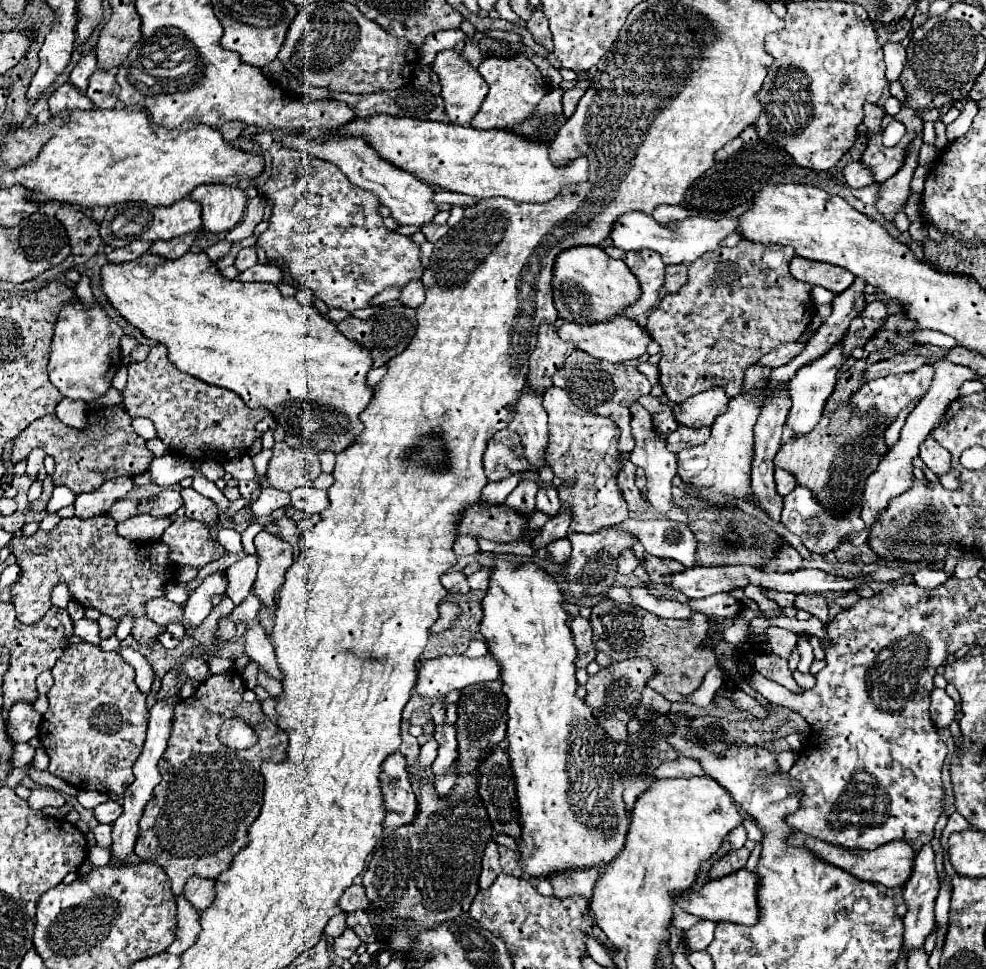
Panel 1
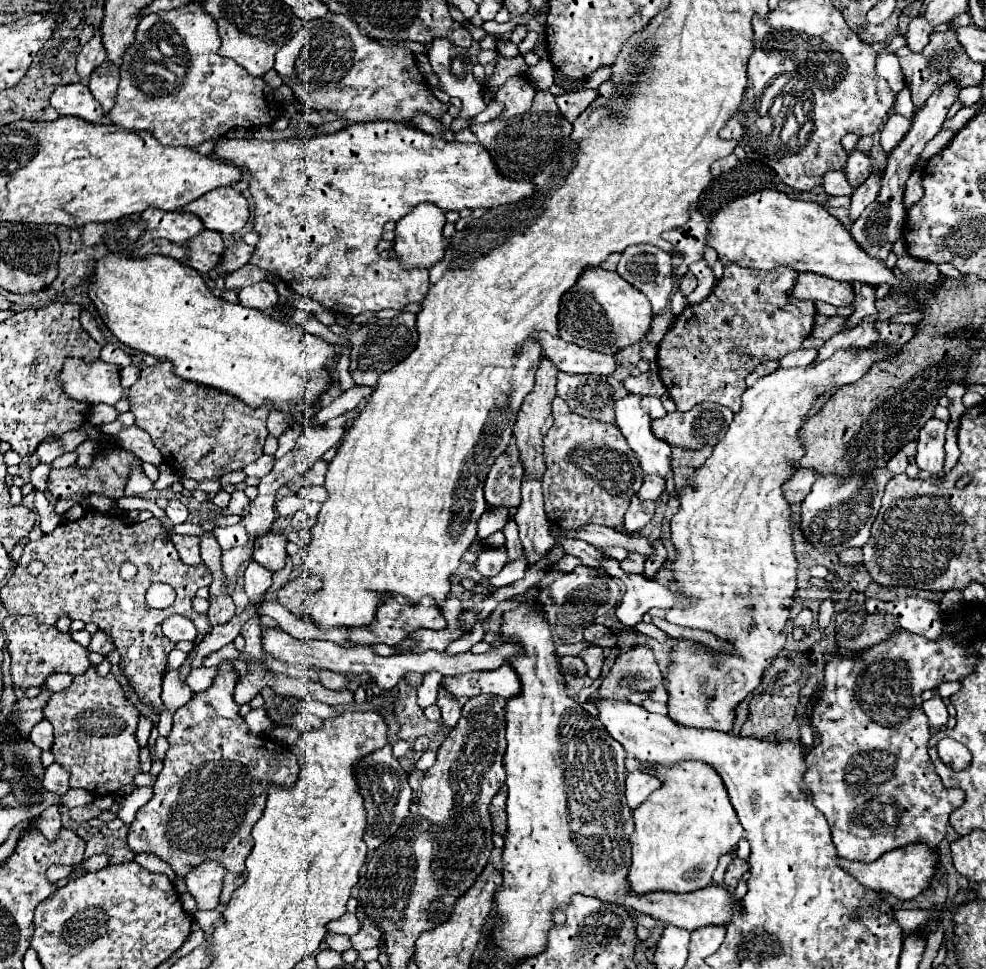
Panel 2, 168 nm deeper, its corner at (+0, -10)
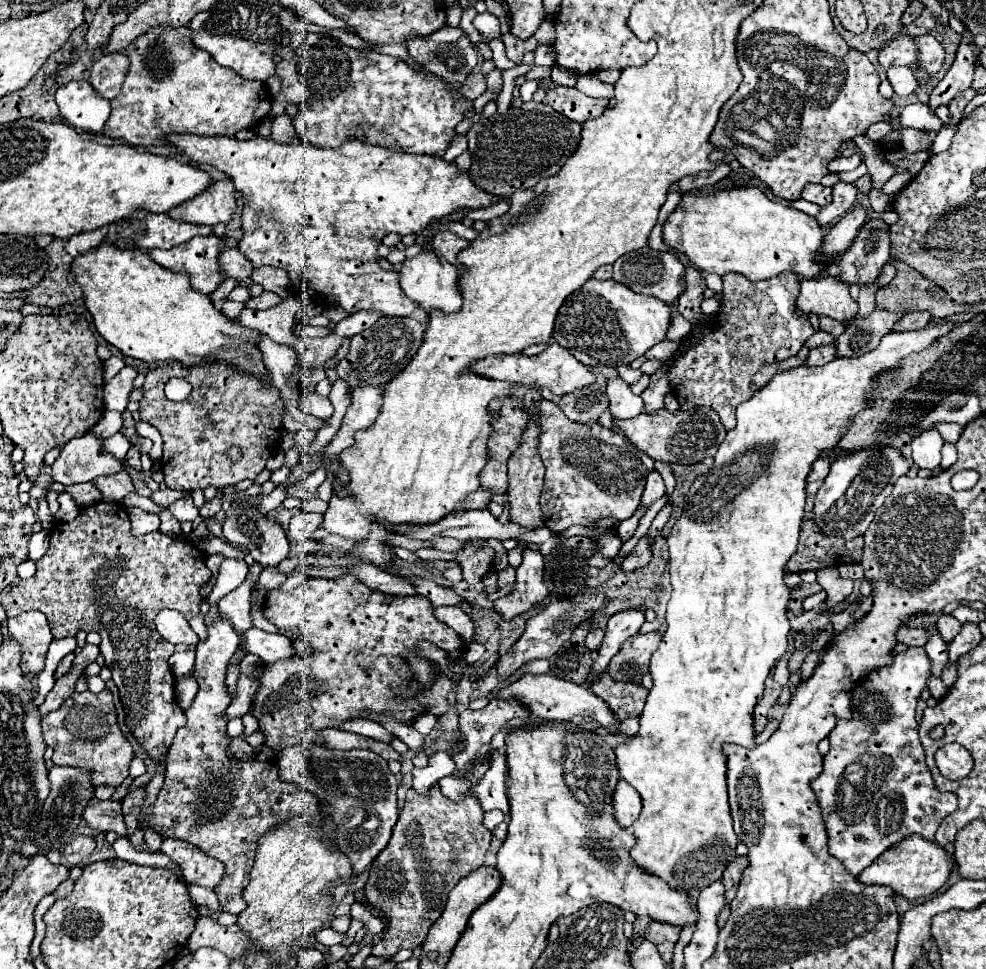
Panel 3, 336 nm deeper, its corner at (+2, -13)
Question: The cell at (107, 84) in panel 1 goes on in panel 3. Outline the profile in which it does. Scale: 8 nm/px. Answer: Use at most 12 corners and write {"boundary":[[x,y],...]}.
{"boundary":[[125,54],[95,60],[89,82],[97,94],[119,94],[129,60]]}

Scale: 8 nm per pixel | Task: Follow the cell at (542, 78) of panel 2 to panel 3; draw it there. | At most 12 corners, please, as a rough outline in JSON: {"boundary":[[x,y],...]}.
{"boundary":[[525,80],[521,84],[521,98],[529,102],[541,80]]}

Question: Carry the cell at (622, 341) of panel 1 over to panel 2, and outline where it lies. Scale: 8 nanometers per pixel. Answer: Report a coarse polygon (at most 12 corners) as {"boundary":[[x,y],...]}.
{"boundary":[[537,331],[541,357],[569,375],[611,375],[613,355]]}

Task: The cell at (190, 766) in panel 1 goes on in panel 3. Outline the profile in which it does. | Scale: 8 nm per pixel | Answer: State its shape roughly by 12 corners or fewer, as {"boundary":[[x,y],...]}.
{"boundary":[[217,616],[199,692],[145,826],[221,860],[245,908],[259,836],[319,800],[275,758],[227,756],[225,674],[241,640]]}

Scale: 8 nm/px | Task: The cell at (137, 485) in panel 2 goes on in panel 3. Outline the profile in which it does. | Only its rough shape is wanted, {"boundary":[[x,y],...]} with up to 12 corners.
{"boundary":[[123,434],[105,440],[105,450],[129,468],[125,454],[129,442]]}

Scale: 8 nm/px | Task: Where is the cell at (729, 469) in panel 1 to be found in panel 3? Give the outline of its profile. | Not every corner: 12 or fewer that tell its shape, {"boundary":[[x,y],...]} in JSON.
{"boundary":[[953,326],[777,372],[669,546],[635,864],[737,856],[723,742],[787,652],[805,478],[871,380]]}

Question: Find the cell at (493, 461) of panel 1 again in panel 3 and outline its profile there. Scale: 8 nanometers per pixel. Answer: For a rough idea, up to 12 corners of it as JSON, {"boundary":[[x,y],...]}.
{"boundary":[[479,488],[467,496],[465,510],[485,510],[495,494]]}

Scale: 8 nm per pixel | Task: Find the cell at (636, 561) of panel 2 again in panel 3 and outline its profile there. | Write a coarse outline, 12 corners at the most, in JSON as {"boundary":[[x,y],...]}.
{"boundary":[[647,536],[621,562],[621,570],[645,568],[651,560]]}

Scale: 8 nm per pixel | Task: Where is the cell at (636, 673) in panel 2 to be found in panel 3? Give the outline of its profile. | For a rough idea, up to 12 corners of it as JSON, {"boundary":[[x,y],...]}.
{"boundary":[[657,632],[629,638],[609,664],[619,682],[649,672],[649,658],[657,650]]}

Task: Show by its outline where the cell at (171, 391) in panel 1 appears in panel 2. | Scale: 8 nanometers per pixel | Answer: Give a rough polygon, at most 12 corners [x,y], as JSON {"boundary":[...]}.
{"boundary":[[167,359],[127,399],[179,477],[263,455],[269,401],[183,381]]}

